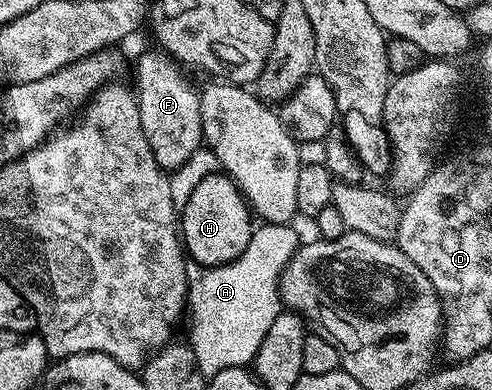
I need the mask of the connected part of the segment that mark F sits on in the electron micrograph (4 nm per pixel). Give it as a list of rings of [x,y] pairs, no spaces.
[[[145,53],[137,61],[137,85],[135,96],[139,107],[139,119],[143,123],[143,133],[147,135],[147,143],[151,143],[151,151],[155,159],[166,171],[174,171],[183,167],[185,163],[203,145],[203,123],[201,122],[201,94],[184,77],[182,66],[174,61],[168,53]]]

